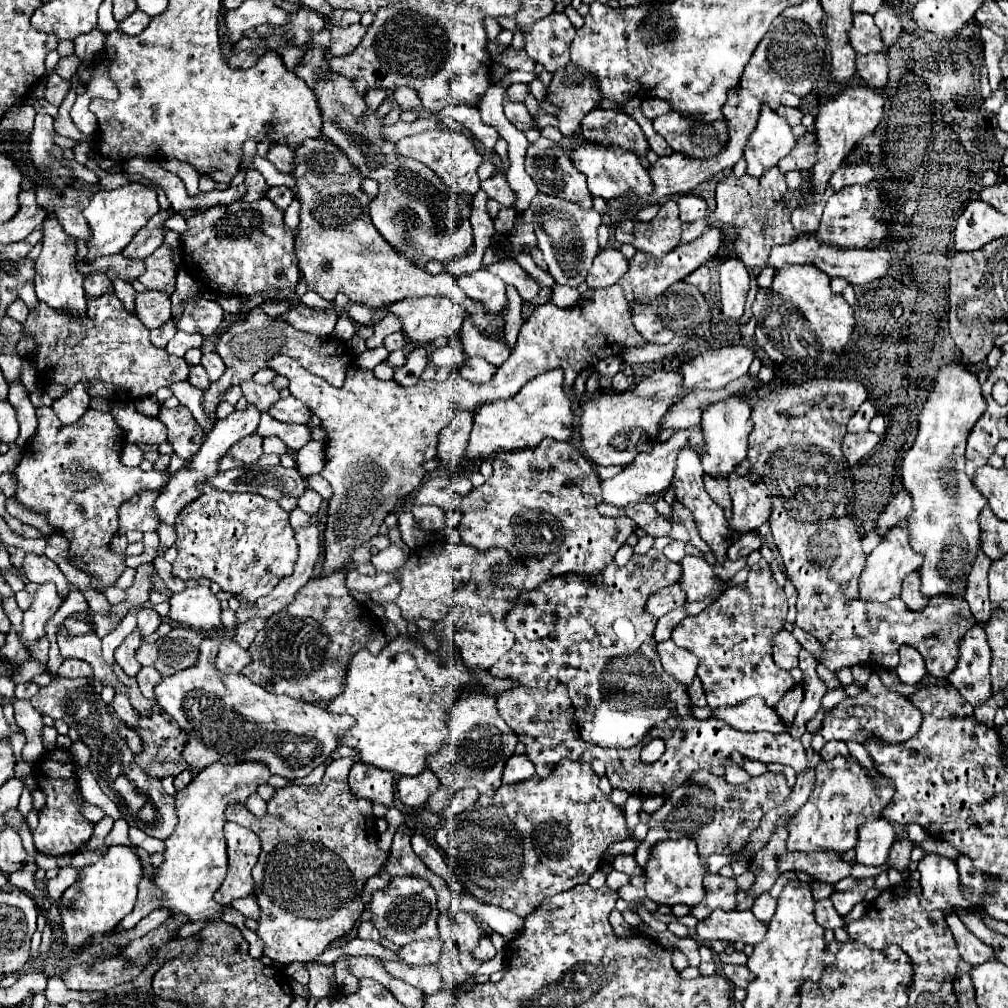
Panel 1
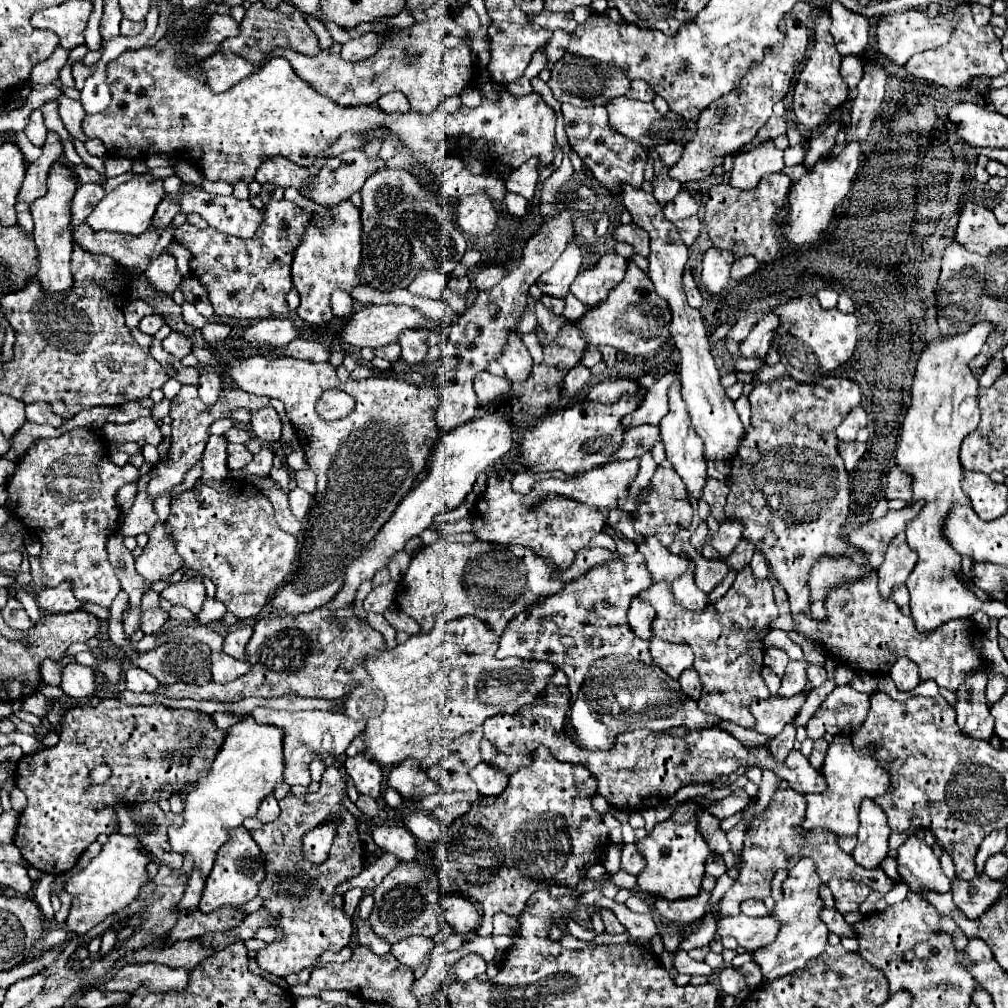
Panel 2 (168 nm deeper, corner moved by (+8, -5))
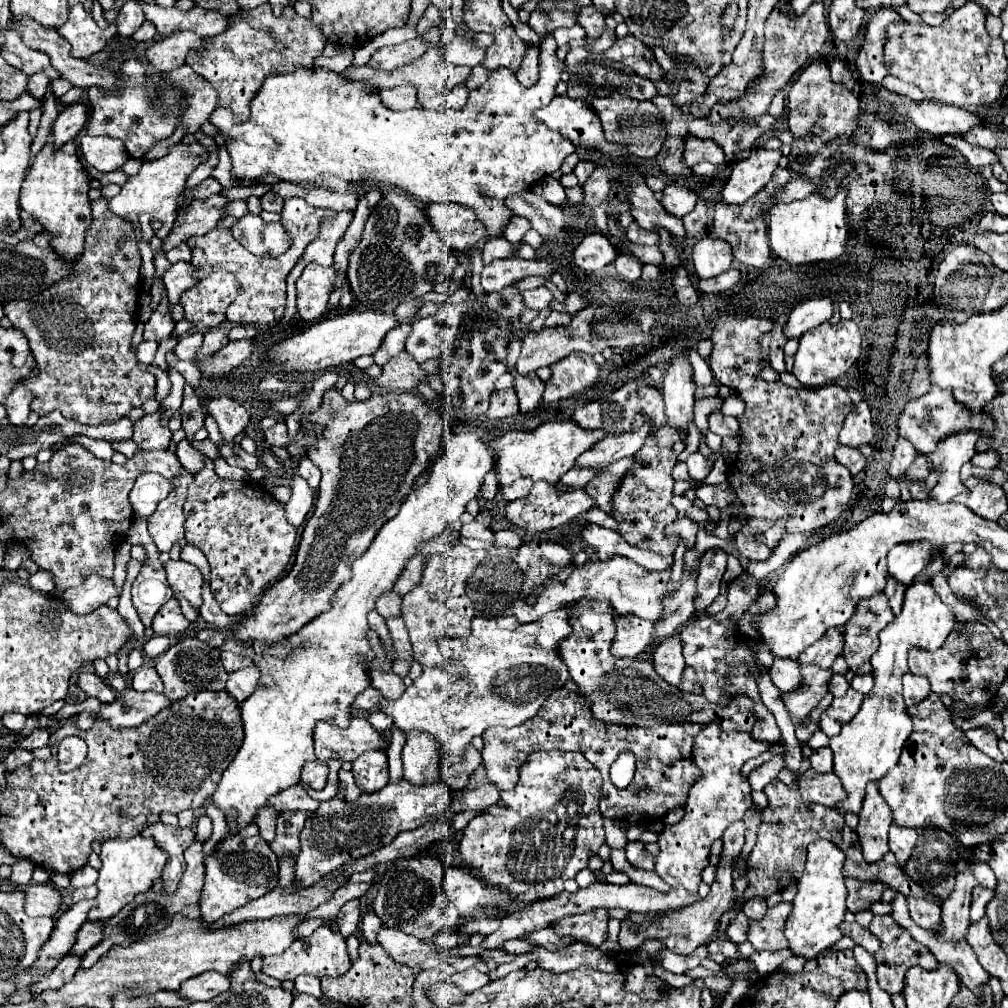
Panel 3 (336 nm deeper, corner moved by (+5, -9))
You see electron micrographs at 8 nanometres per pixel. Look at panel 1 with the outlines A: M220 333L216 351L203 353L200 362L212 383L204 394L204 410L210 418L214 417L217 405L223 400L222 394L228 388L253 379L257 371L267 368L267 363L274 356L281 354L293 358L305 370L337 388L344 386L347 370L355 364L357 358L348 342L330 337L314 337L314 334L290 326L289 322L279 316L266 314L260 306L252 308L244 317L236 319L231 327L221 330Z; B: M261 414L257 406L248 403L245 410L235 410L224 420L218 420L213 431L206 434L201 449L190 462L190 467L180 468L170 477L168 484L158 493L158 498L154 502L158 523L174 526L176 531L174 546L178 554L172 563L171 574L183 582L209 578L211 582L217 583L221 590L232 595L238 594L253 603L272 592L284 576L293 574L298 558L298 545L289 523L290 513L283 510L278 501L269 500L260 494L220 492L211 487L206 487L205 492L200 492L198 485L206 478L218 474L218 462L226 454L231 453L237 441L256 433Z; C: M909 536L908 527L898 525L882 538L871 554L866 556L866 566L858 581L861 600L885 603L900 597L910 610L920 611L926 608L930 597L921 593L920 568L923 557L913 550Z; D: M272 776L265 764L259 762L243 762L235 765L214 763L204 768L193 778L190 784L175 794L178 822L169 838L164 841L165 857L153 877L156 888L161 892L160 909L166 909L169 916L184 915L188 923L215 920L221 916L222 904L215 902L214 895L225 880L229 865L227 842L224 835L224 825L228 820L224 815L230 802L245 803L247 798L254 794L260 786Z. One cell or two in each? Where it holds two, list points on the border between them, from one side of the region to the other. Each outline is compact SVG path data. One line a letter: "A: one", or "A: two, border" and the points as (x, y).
A: two, border (216, 351), (222, 359), (225, 368), (224, 372), (211, 382)
B: two, border (201, 492), (178, 513), (175, 526)
C: two, border (919, 571), (913, 570), (902, 580), (900, 596)
D: one

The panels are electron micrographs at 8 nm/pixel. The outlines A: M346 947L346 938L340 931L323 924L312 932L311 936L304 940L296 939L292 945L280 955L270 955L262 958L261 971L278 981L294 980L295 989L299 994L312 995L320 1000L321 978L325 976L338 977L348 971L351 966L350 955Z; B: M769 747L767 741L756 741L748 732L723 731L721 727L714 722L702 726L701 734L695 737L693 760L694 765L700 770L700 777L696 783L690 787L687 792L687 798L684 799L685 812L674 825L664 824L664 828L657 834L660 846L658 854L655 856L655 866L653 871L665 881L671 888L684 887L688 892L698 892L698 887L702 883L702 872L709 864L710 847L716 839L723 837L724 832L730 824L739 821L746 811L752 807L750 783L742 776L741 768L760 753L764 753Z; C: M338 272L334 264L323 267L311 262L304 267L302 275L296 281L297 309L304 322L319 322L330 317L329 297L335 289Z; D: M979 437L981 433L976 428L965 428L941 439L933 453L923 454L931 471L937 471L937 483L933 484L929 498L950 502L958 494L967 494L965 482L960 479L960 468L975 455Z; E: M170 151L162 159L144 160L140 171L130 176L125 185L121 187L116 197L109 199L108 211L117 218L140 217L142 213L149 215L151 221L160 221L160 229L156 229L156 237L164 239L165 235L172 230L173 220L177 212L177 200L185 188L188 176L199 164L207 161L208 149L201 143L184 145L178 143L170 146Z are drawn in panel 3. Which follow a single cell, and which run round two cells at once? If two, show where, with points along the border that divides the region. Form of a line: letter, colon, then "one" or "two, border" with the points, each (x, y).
A: two, border (320, 978), (313, 974), (305, 973), (300, 974), (295, 980)
B: one
C: one
D: one
E: one

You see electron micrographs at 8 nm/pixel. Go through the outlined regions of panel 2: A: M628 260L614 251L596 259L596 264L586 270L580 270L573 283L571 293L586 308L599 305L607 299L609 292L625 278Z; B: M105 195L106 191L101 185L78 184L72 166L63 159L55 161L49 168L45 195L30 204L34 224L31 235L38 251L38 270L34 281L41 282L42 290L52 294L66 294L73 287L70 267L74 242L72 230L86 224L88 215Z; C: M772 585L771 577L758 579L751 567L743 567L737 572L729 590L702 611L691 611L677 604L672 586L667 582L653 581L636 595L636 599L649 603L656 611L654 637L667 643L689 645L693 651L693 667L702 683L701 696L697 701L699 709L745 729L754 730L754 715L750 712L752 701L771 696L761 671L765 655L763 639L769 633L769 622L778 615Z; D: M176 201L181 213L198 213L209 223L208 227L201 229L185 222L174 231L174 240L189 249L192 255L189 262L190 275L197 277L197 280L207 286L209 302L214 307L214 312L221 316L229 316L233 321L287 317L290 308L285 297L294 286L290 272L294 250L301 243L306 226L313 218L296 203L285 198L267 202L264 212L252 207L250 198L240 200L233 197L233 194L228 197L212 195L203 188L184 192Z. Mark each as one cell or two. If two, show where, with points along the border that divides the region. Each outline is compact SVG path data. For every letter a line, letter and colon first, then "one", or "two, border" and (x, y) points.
A: one
B: two, border (80, 184), (71, 199), (69, 224), (72, 229)
C: one
D: two, border (263, 212), (263, 220), (250, 238), (243, 239), (209, 226)

